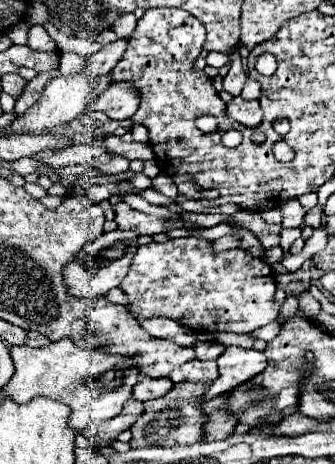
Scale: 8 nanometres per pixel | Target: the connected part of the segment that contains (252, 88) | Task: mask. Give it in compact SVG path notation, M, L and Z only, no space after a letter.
M248 79L240 97L242 99L258 99L260 97L260 83L256 79Z

